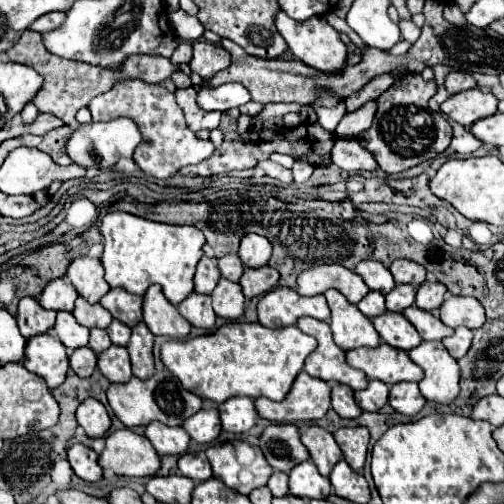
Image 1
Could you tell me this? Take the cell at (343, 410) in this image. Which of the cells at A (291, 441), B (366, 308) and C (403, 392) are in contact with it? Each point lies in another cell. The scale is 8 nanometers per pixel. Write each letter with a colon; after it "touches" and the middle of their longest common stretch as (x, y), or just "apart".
A: apart
B: apart
C: apart

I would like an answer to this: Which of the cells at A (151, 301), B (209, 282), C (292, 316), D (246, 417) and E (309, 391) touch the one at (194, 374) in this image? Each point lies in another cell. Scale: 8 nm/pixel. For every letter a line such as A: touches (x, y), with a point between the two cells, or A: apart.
A: touches (175, 339)
B: apart
C: touches (276, 327)
D: touches (237, 396)
E: touches (285, 396)

